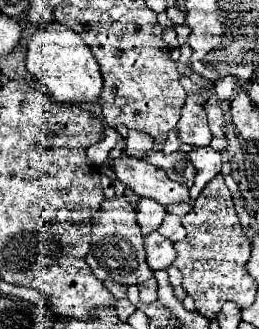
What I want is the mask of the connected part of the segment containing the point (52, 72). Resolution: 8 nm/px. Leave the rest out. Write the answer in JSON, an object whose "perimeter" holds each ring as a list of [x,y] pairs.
{"perimeter":[[[60,23],[50,25],[50,29],[40,29],[32,37],[28,45],[26,69],[50,89],[52,99],[58,103],[96,103],[102,93],[100,67],[90,47],[84,45],[78,33]]]}

